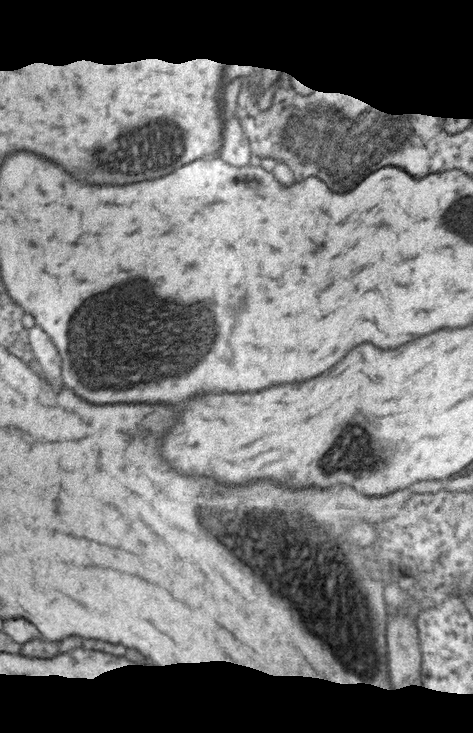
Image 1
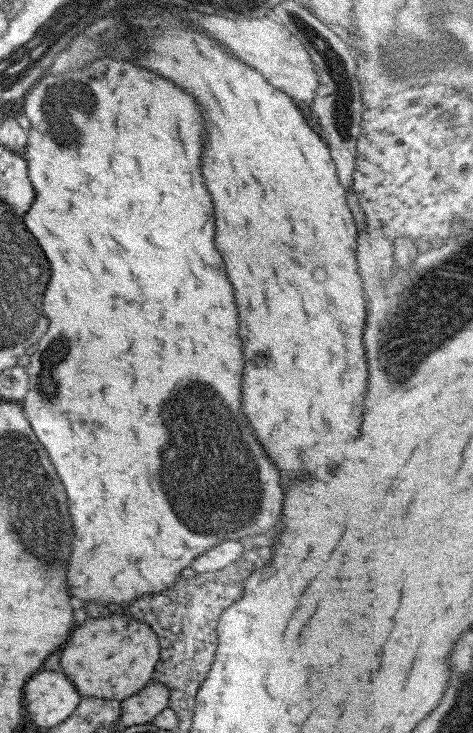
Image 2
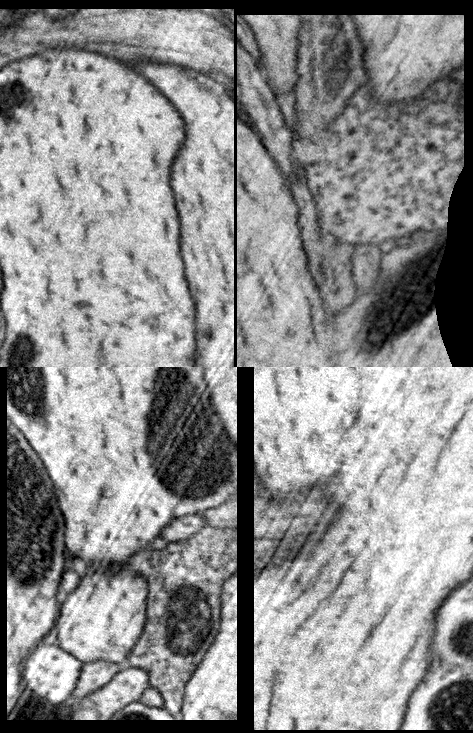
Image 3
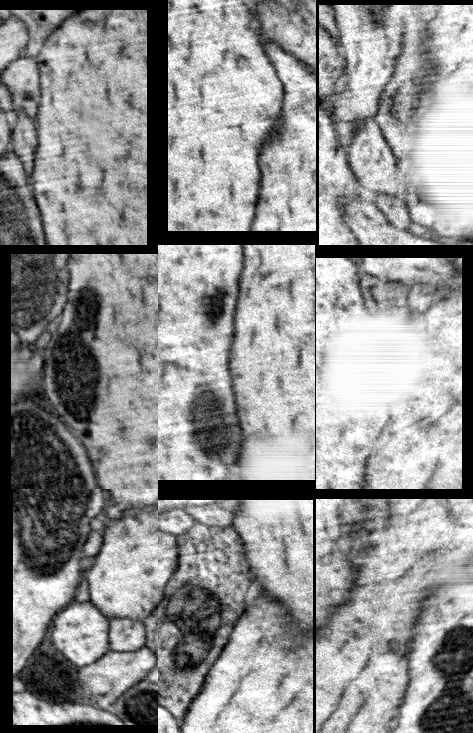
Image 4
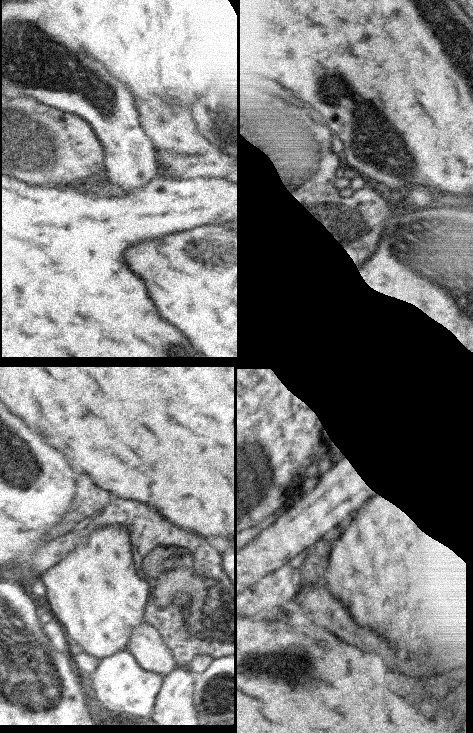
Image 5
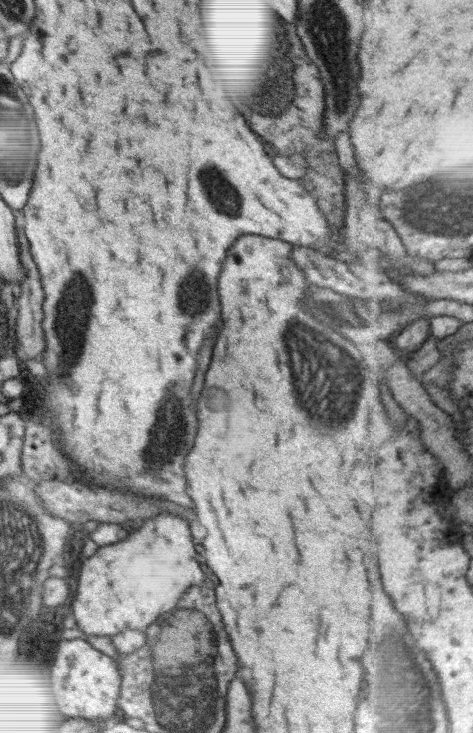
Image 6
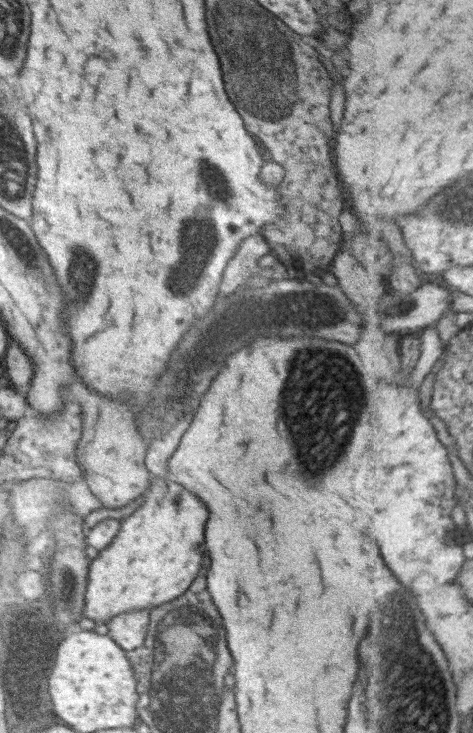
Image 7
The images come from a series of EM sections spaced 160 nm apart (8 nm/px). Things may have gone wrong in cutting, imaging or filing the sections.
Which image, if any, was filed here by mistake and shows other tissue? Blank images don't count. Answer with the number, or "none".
none

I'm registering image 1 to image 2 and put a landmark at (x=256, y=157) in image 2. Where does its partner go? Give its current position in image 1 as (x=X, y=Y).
(x=445, y=396)

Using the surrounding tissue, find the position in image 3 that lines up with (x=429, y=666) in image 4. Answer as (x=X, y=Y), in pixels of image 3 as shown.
(x=430, y=652)

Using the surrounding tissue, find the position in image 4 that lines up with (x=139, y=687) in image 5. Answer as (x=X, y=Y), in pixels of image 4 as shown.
(x=94, y=640)

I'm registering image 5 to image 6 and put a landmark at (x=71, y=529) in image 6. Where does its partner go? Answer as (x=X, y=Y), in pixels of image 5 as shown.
(x=11, y=589)

